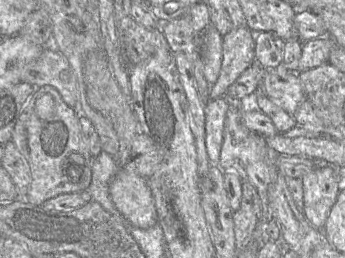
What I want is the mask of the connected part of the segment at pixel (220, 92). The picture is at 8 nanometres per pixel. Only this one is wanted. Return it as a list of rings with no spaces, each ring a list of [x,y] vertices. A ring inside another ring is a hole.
[[[239,27],[223,37],[219,76],[209,89],[209,100],[222,97],[228,88],[255,62],[255,33]]]

